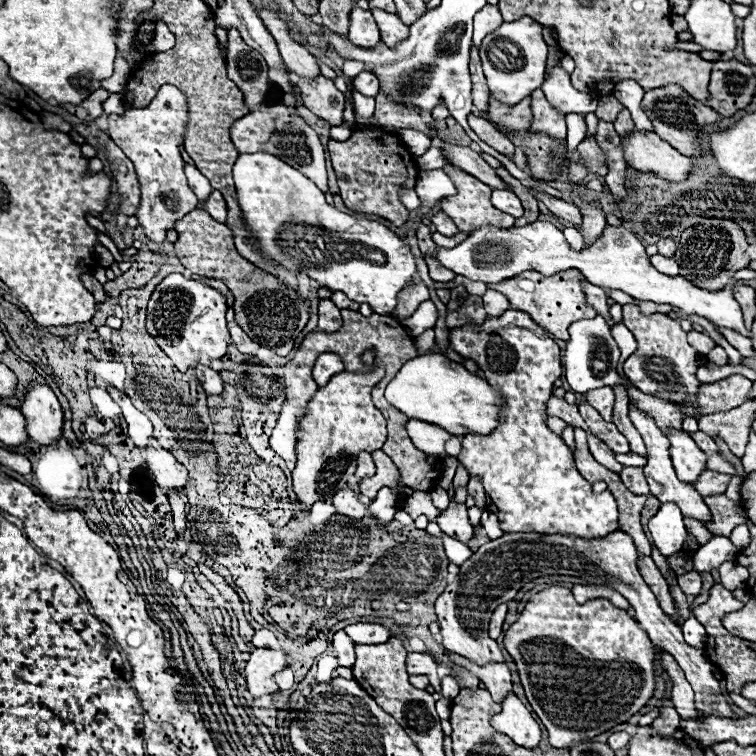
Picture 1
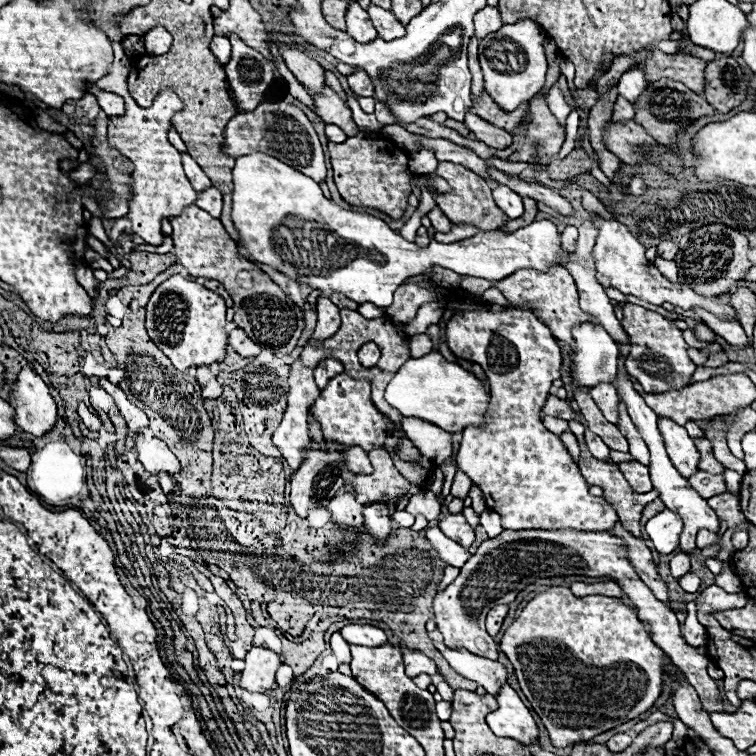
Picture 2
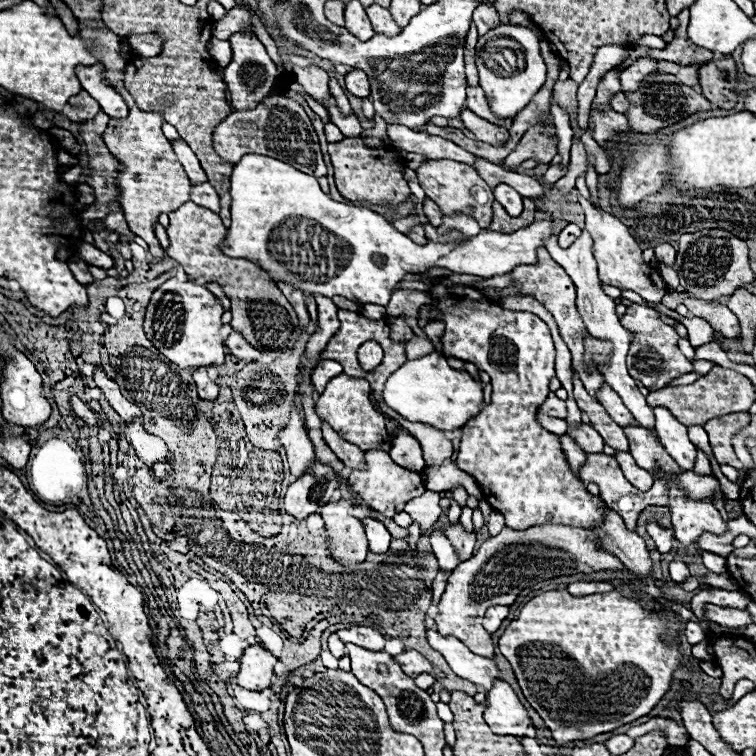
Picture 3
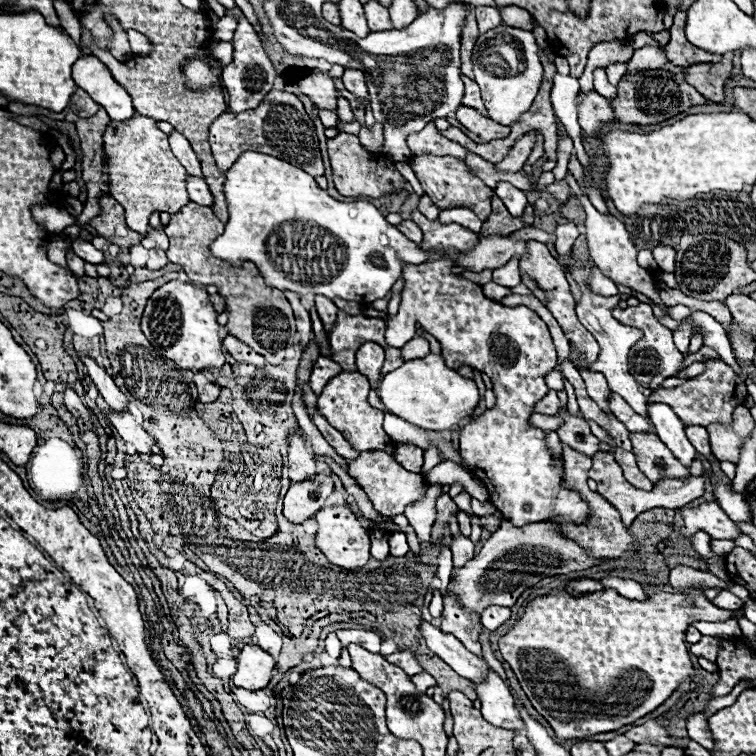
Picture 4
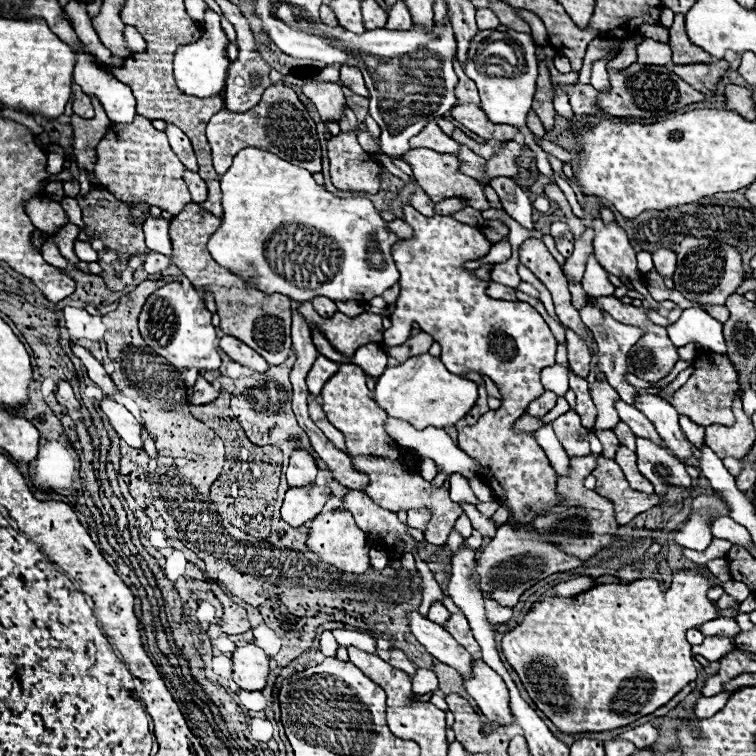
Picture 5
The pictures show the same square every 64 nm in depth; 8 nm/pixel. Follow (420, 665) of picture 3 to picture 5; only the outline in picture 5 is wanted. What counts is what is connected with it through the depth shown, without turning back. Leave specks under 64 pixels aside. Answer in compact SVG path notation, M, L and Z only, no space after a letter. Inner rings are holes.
M396 648L394 650L376 650L376 654L380 658L384 658L388 664L392 664L394 668L398 668L410 676L416 672L416 666L406 658L406 654L402 650L396 650Z

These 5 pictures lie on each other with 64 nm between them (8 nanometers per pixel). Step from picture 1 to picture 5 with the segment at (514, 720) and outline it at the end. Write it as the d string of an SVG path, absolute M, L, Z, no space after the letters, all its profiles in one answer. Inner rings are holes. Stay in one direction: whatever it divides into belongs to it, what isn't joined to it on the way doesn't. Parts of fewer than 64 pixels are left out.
M480 658L472 660L472 674L464 676L466 692L476 700L480 712L488 720L498 720L500 724L512 724L508 708L508 688L504 680L492 672Z

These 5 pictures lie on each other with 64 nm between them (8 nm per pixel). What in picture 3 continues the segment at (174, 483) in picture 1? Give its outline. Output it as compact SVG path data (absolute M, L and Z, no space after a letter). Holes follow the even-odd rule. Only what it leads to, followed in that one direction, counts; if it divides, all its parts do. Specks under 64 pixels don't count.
M138 420L124 422L124 424L122 424L122 434L124 434L124 438L132 444L132 448L134 448L136 454L138 454L138 458L140 458L146 466L152 466L152 464L158 462L158 460L162 460L162 462L170 462L170 460L172 460L170 452L166 450L166 444L164 444L160 438L148 434Z

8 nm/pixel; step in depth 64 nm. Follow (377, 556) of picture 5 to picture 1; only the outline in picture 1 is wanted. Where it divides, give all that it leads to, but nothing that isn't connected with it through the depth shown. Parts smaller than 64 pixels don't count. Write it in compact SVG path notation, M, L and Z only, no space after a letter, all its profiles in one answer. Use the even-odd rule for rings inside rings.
M382 488L376 496L376 500L372 500L372 504L368 506L368 512L372 514L372 518L378 522L378 524L388 524L392 522L394 514L400 510L396 508L396 494L388 488Z

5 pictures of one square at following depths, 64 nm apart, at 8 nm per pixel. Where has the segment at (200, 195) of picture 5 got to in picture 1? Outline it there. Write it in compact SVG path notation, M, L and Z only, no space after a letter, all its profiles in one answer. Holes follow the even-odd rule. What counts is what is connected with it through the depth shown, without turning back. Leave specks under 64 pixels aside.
M212 190L210 196L206 198L206 202L200 204L200 208L204 208L212 218L226 222L226 202L218 190Z

